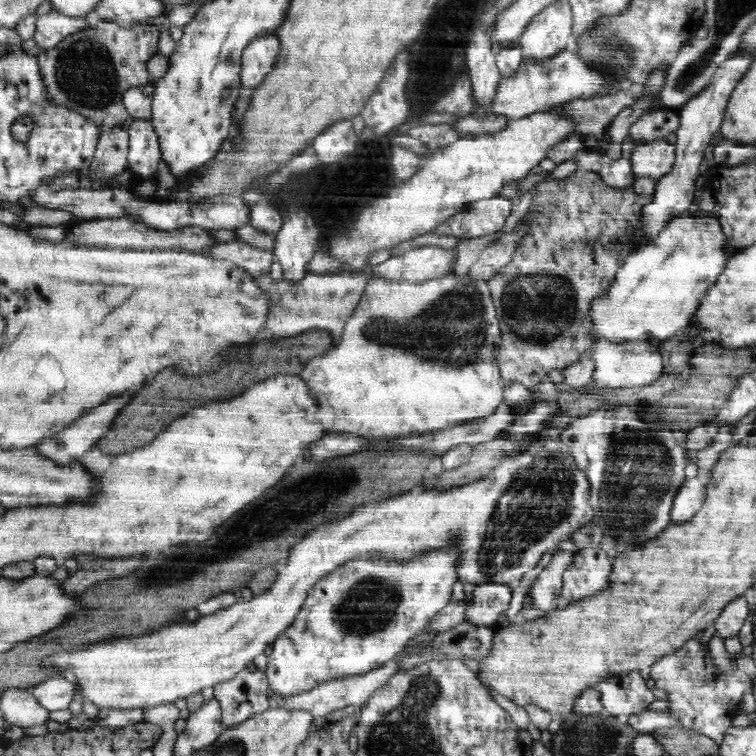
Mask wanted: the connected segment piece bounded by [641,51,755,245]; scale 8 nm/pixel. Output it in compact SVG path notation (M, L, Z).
M736 51L730 55L714 73L712 82L706 86L698 95L694 95L686 104L677 110L679 116L679 127L675 143L675 164L668 174L657 179L653 188L654 197L643 206L643 226L646 236L642 245L649 244L669 224L669 219L676 218L676 214L688 210L694 202L696 194L696 178L698 178L698 167L704 160L704 150L710 146L712 136L718 132L724 113L732 92L737 83L744 77L748 66L754 62L754 55L746 51Z

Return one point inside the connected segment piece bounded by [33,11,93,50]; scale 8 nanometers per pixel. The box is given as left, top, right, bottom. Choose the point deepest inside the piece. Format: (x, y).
(52, 28)

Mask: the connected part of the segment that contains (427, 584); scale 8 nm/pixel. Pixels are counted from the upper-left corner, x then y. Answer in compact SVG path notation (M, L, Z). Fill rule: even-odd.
M452 546L434 547L432 550L421 551L415 556L416 560L408 564L402 560L396 562L396 559L388 559L386 555L361 555L360 559L349 560L336 571L330 571L320 578L308 590L308 596L292 624L278 634L273 642L265 670L272 692L282 697L294 696L312 690L326 681L366 674L389 659L396 658L404 650L404 646L412 638L416 638L416 634L420 634L434 615L448 604L452 586L459 581L460 574L454 568L458 550L454 550Z

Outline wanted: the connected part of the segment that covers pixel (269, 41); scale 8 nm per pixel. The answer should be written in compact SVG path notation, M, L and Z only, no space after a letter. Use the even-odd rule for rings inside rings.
M264 34L244 47L241 60L241 84L244 89L261 86L272 71L280 52L276 34Z

